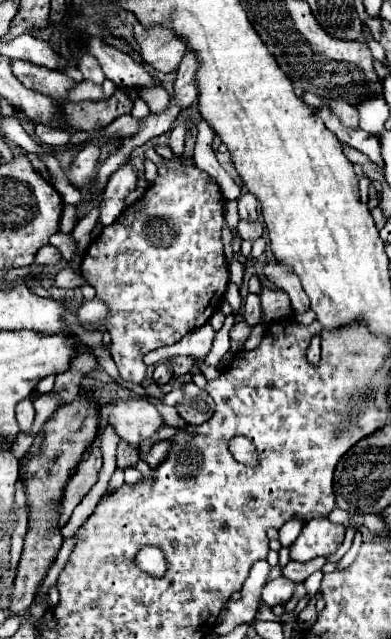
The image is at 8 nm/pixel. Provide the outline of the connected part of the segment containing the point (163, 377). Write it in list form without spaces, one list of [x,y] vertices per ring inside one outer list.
[[[163,361],[163,363],[159,363],[159,365],[155,367],[153,379],[155,379],[157,385],[165,385],[165,383],[169,383],[171,377],[173,377],[173,367],[171,367],[169,361]]]

